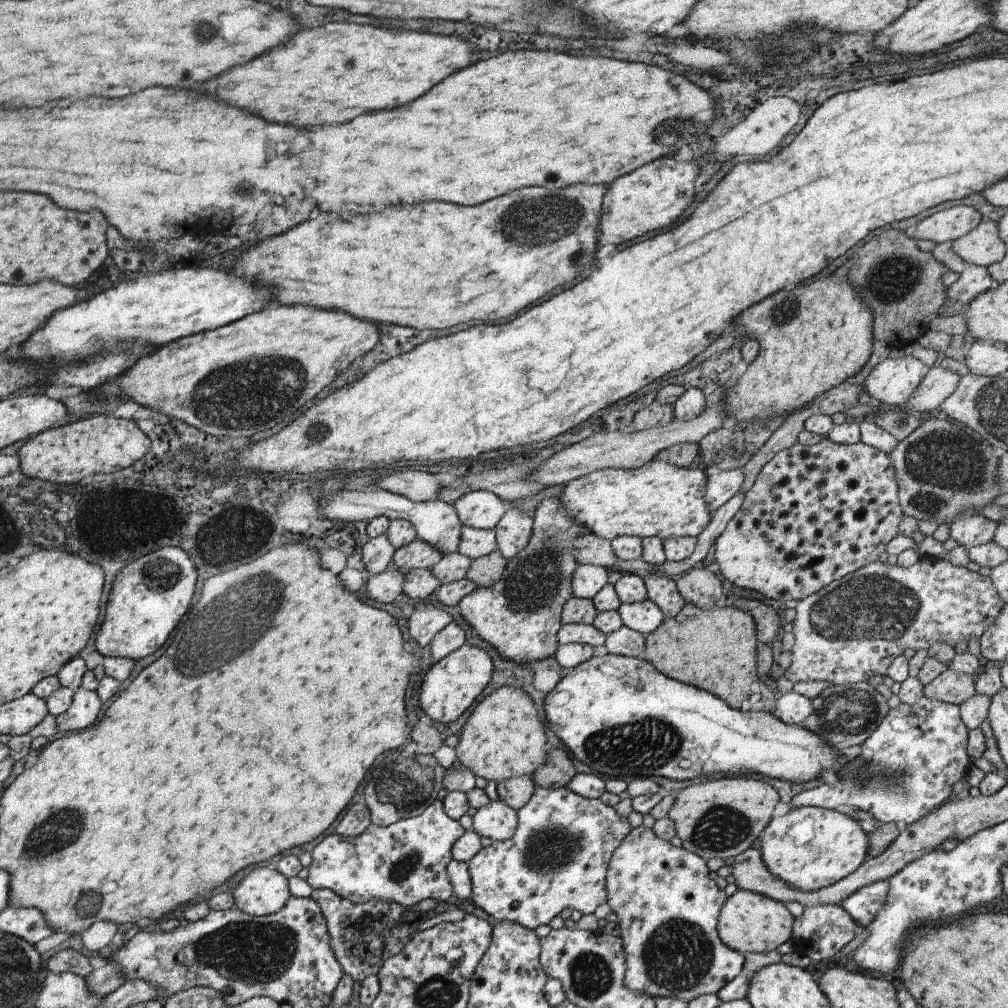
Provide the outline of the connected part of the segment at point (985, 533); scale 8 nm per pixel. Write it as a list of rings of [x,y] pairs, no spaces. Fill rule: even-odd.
[[[973,514],[951,522],[948,536],[968,549],[991,541],[996,526],[995,521],[987,520],[981,514]]]

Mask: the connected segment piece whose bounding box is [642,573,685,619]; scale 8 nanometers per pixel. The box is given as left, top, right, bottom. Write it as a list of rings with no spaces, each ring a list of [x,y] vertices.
[[[651,574],[642,578],[649,599],[663,613],[664,619],[673,618],[685,604],[677,592],[676,582],[658,574]]]

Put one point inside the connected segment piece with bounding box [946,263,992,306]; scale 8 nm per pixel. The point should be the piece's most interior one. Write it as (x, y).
(973, 279)

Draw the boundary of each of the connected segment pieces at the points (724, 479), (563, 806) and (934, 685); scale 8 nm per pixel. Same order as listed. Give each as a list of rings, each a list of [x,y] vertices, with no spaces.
[[[742,469],[726,471],[711,470],[707,474],[703,491],[703,500],[709,512],[715,512],[740,489],[744,481]]]
[[[557,787],[556,789],[536,788],[536,792],[530,797],[527,803],[519,810],[516,810],[516,830],[511,838],[504,841],[491,841],[487,847],[480,848],[476,855],[473,855],[465,864],[468,868],[470,876],[471,892],[470,898],[473,902],[489,914],[495,920],[513,921],[523,925],[525,928],[534,929],[539,924],[548,924],[548,922],[556,917],[563,908],[571,910],[579,910],[582,915],[593,913],[601,903],[607,900],[607,870],[609,862],[619,844],[625,839],[631,830],[630,824],[626,818],[619,816],[613,807],[609,807],[601,802],[600,799],[586,799],[575,794],[573,791],[565,787]]]
[[[946,668],[935,676],[931,682],[922,686],[922,694],[928,699],[958,705],[976,694],[974,678]]]

